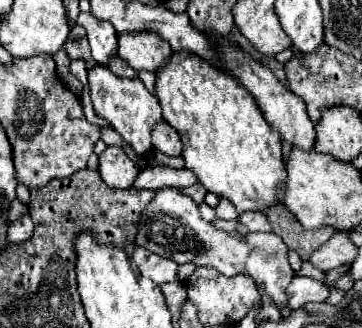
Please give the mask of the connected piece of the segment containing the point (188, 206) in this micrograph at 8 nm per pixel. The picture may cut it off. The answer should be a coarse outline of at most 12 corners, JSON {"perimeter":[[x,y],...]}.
{"perimeter":[[178,188],[140,214],[136,246],[250,274],[278,308],[294,278],[276,234],[224,232]]}

